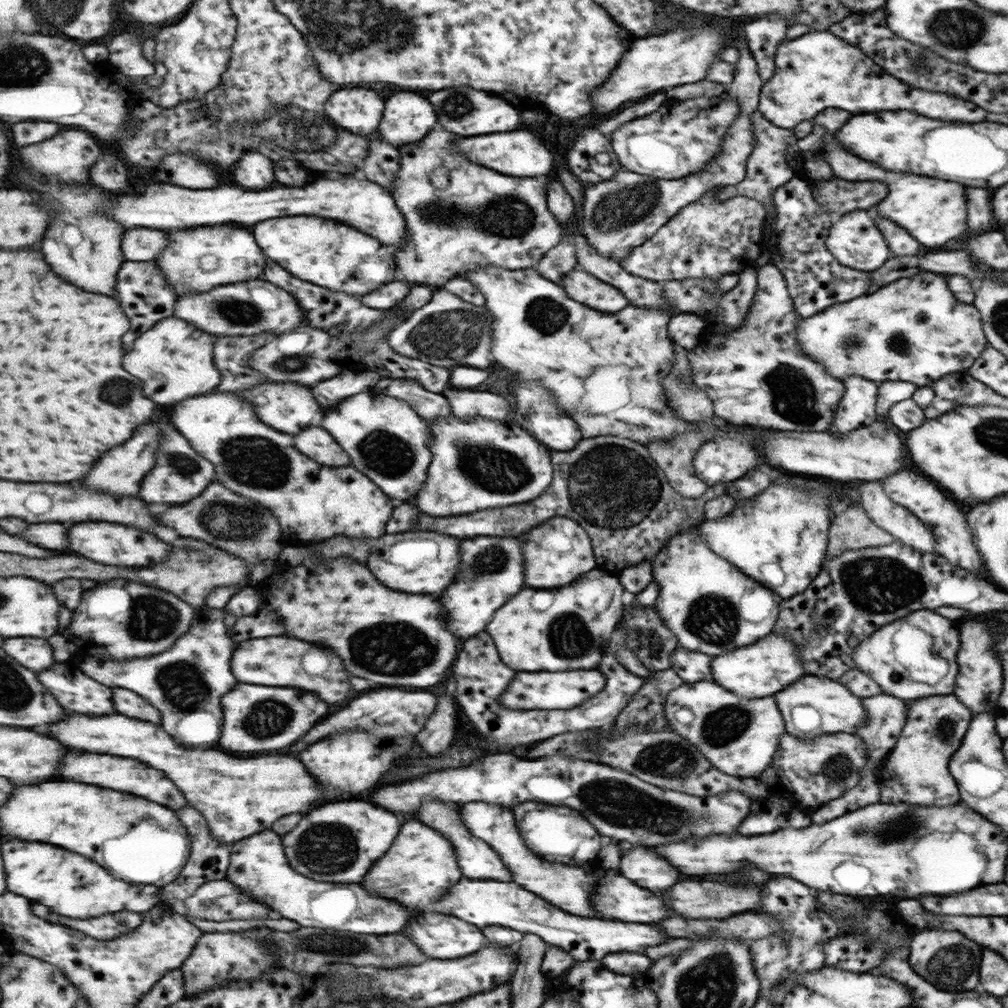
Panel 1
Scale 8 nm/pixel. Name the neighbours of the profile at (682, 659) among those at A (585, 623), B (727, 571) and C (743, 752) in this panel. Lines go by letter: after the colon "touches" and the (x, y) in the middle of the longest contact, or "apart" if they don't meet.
A: apart
B: touches (695, 651)
C: touches (696, 681)

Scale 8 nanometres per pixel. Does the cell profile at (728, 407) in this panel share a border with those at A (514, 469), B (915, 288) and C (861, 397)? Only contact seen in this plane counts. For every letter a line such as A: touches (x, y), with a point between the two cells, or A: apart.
A: apart
B: touches (812, 356)
C: touches (837, 405)

